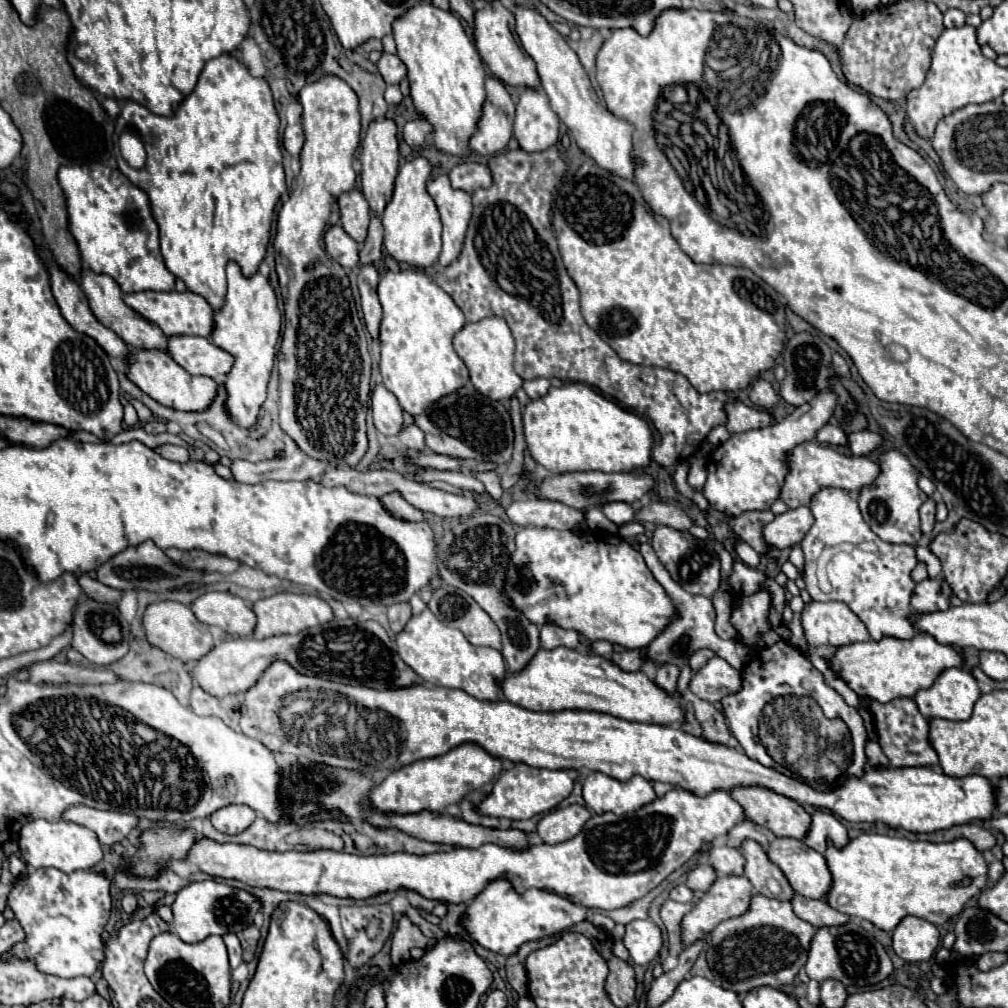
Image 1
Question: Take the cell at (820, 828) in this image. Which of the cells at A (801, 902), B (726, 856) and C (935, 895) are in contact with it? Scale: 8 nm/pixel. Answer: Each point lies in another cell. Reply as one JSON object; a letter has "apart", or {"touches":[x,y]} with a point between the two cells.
{"A":"apart","B":"apart","C":{"touches":[835,843]}}

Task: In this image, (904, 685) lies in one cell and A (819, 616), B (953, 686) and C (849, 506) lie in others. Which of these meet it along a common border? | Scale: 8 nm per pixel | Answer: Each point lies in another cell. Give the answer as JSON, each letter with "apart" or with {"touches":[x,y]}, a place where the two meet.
{"A":{"touches":[850,643]},"B":{"touches":[936,678]},"C":{"touches":[894,637]}}

